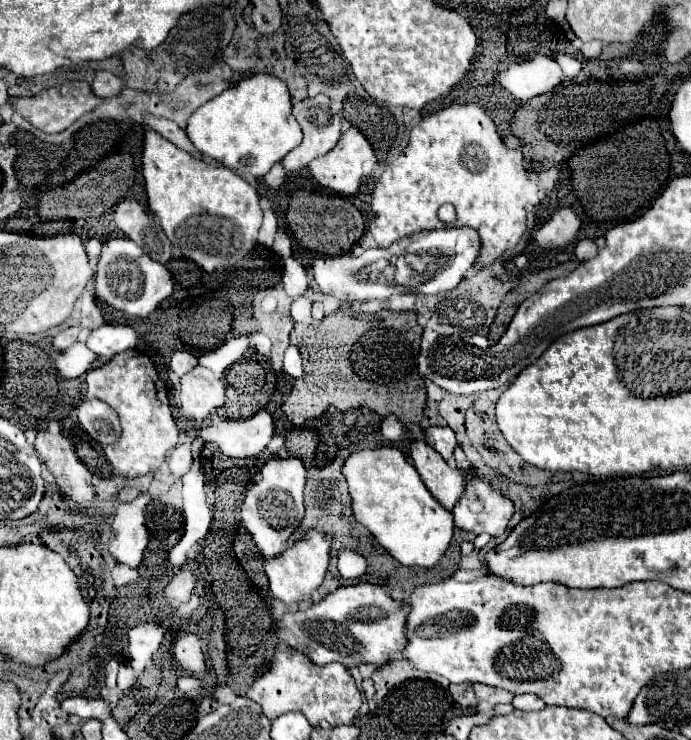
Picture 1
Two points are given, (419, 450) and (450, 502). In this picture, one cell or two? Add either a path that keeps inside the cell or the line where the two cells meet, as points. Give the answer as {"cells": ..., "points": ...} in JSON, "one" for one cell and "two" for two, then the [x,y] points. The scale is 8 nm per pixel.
{"cells":"one","points":[[427,474]]}

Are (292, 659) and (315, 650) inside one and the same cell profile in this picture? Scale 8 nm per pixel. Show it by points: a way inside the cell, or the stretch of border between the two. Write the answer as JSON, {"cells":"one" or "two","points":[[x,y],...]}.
{"cells":"two","points":[[287,646],[301,651],[301,653],[304,653],[304,656],[307,656],[317,665],[323,666],[337,662],[342,663],[349,670]]}

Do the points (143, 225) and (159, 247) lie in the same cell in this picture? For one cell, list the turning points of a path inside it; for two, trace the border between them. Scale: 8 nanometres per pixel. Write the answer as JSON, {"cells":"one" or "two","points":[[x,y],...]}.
{"cells":"one","points":[[150,238]]}

